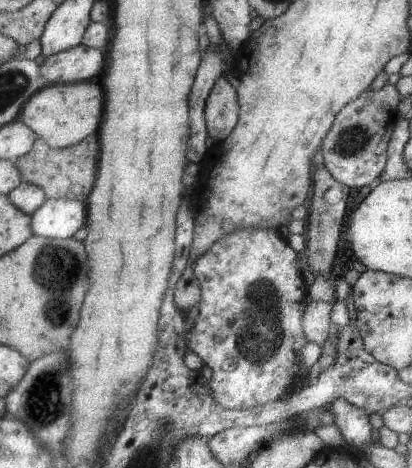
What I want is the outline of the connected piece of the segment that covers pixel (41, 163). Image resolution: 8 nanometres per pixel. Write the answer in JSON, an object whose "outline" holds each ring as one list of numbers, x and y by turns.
{"outline":[[88,136,80,144,65,149,53,149,39,137,33,149,17,160,16,166,21,172,23,181,41,186,48,199,70,197,72,196,70,192,75,186,82,186,83,191,72,197,85,201,95,186,99,156,101,156,101,144,99,144,97,136]]}

